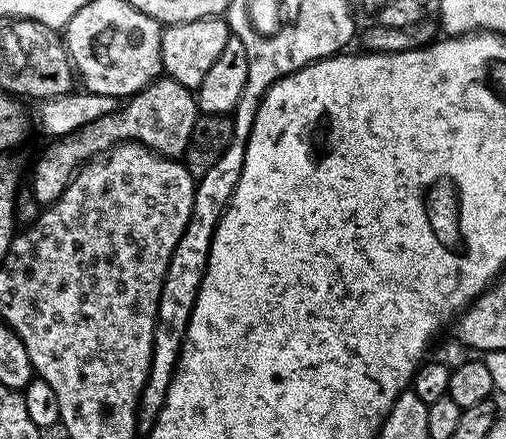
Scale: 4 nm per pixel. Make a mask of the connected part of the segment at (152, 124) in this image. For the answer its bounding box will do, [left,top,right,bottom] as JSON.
[27,77,198,205]

